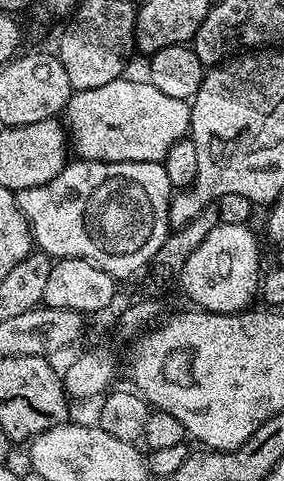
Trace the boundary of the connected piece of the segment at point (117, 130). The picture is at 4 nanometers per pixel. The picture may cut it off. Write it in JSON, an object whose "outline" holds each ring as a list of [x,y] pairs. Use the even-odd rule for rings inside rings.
{"outline":[[[123,76],[100,88],[71,93],[64,122],[68,127],[69,145],[79,159],[165,163],[168,148],[190,133],[190,102],[164,96],[148,80],[133,82],[130,76]]]}

